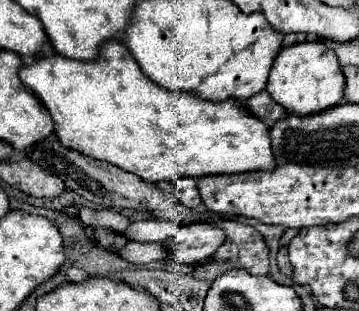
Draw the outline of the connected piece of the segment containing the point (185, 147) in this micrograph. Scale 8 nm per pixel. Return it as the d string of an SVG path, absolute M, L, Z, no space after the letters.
M108 41L94 61L64 59L58 53L52 57L44 55L22 67L20 79L50 111L56 123L56 137L64 147L130 171L146 183L174 181L180 177L272 171L276 167L270 149L270 127L264 121L244 115L240 103L204 103L202 99L192 99L192 95L164 91L164 87L152 83L152 79L142 73L140 65L122 43Z

